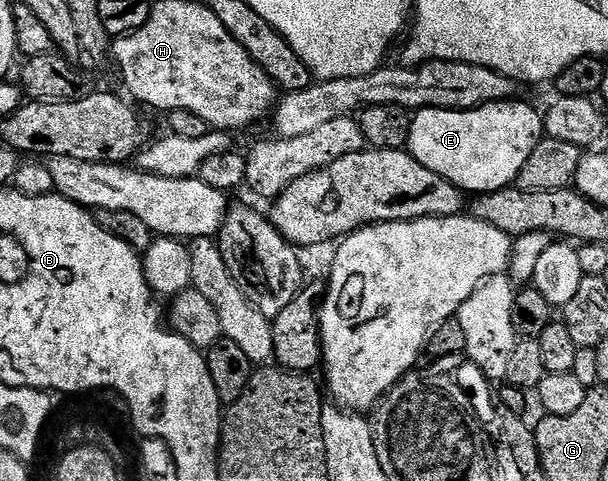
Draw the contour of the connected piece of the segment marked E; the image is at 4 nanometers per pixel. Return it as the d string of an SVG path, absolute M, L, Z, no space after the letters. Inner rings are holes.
M520 101L495 102L473 110L415 111L407 149L430 172L438 172L469 195L504 190L515 183L522 164L545 137L543 113Z

